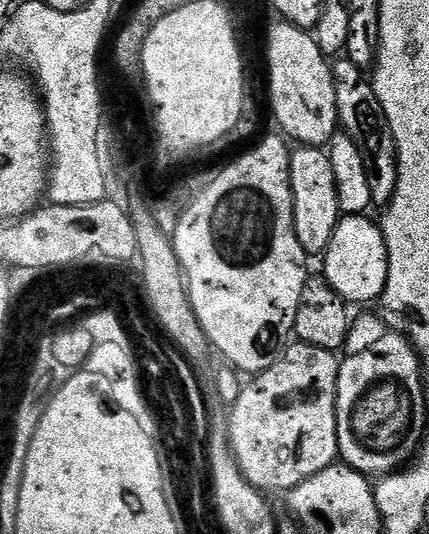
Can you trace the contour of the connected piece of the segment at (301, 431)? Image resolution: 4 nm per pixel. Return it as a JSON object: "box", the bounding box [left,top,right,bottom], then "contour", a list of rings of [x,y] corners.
{"box":[227,342,341,494],"contour":[[[293,342],[265,372],[256,373],[232,401],[233,413],[227,416],[229,447],[247,482],[262,493],[287,494],[307,478],[327,470],[338,459],[337,379],[341,361],[338,353],[319,350],[319,346]]]}

